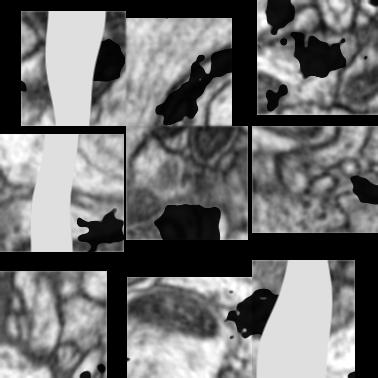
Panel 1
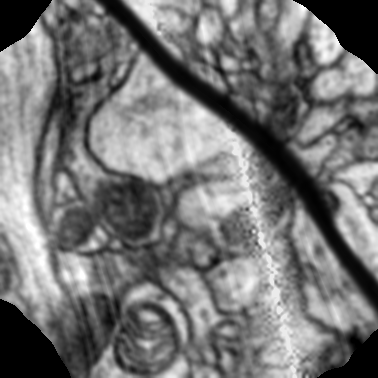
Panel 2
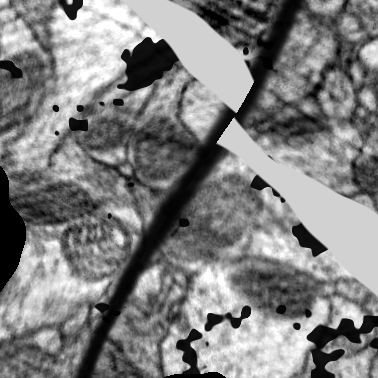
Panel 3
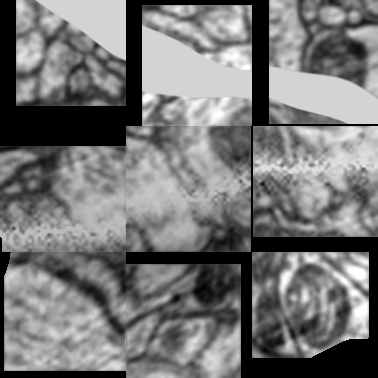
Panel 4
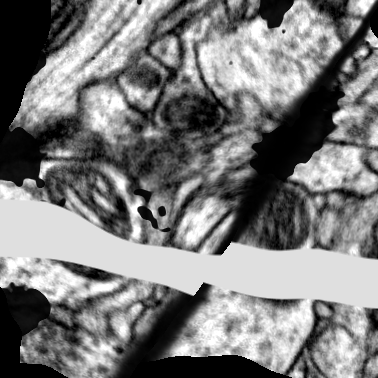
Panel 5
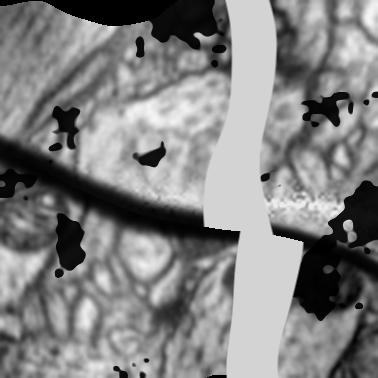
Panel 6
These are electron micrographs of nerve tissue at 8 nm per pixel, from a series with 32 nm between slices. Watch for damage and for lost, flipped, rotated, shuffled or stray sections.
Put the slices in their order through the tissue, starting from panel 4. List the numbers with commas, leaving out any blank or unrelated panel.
4, 5, 6, 1, 2, 3

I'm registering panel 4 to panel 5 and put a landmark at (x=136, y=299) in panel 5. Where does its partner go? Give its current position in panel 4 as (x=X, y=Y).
(x=346, y=259)

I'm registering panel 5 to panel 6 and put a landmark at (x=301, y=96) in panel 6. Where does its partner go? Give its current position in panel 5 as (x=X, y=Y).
(x=332, y=33)

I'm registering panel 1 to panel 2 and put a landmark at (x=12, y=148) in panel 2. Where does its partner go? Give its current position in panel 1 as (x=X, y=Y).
(x=173, y=52)

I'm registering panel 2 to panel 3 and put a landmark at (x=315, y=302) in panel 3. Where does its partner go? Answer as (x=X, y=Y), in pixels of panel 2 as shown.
(x=331, y=188)

